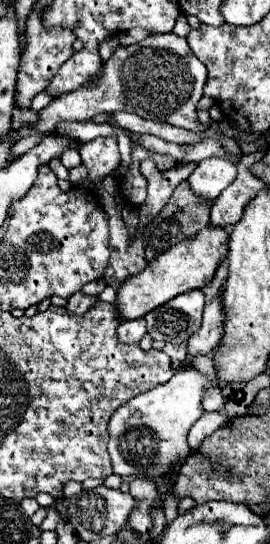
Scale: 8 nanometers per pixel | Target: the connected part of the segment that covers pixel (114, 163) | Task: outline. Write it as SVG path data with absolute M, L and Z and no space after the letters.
M98 137L90 143L84 143L80 147L80 157L88 169L88 181L92 185L98 185L120 165L116 137Z

